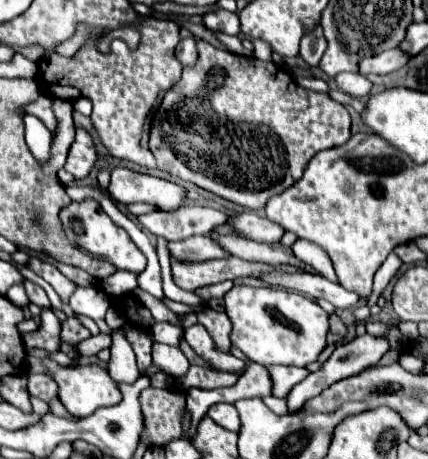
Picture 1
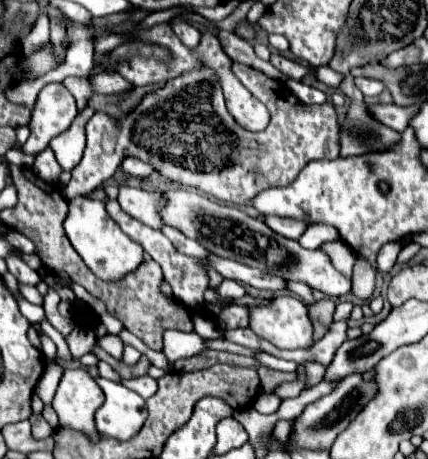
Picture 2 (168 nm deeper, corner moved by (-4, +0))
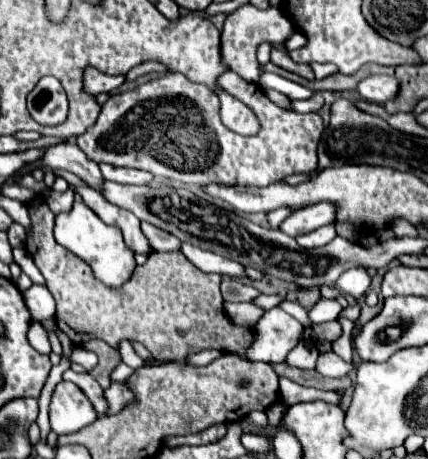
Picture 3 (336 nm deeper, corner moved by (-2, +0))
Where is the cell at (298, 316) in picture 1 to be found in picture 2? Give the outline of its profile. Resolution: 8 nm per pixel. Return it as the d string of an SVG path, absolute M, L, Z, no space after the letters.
M280 295L268 299L266 305L250 305L250 329L276 345L278 349L310 349L314 345L314 327L308 315L308 307L294 295Z

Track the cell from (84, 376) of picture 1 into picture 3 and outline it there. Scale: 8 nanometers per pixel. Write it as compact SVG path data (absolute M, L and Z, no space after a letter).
M60 381L50 403L50 429L56 435L70 435L98 419L94 407L72 383Z

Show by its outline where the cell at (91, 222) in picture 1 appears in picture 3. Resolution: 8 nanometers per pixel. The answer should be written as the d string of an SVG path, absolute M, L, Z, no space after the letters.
M74 203L68 213L56 215L54 237L56 237L58 245L66 247L68 251L72 251L80 259L84 259L92 267L94 275L108 287L120 287L122 283L126 283L126 279L130 279L130 275L136 267L134 251L130 247L126 247L126 243L122 239L122 231L118 231L118 227L114 227L114 225L106 225L84 203Z

